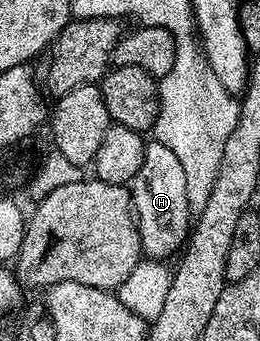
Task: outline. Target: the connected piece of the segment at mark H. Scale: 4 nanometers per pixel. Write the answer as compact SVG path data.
M148 140L141 171L137 171L137 175L129 182L129 188L142 252L151 259L162 258L163 241L167 241L168 251L178 254L189 236L189 226L193 221L193 210L187 205L187 184L185 171L181 171L181 159L177 159L177 155L173 155L165 143Z

